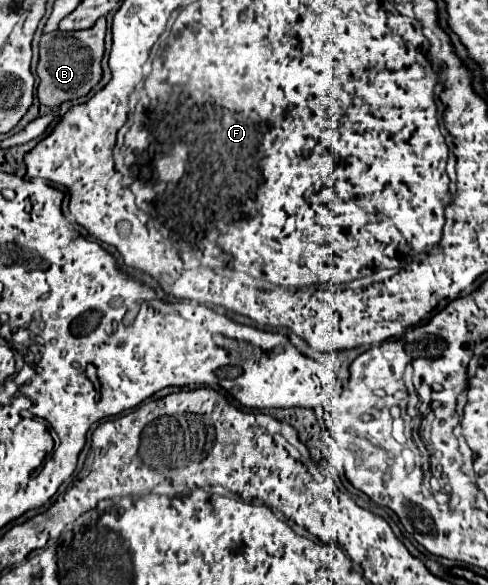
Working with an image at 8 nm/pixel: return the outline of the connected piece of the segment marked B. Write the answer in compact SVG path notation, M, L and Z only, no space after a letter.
M100 17L92 29L82 31L56 31L44 33L40 39L40 61L36 73L40 77L38 99L46 107L58 107L62 101L76 99L86 95L102 77L102 55L104 55L104 35L106 35L106 17Z

